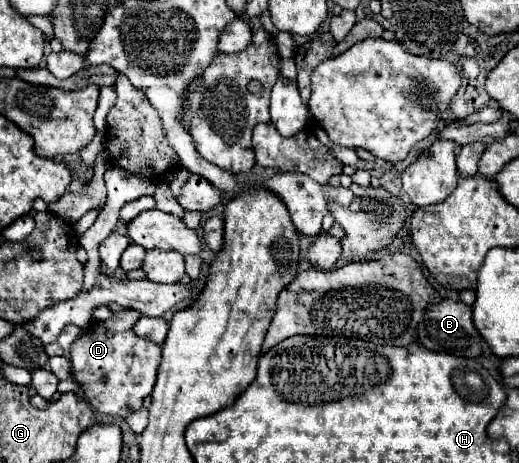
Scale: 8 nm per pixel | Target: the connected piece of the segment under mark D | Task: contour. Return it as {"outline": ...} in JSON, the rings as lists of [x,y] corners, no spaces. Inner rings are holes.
{"outline":[[[136,310],[114,312],[108,320],[92,320],[88,330],[70,346],[70,366],[74,380],[82,386],[86,400],[96,412],[128,416],[142,408],[146,396],[152,394],[162,348],[148,338],[134,334],[134,324],[142,314]]]}

